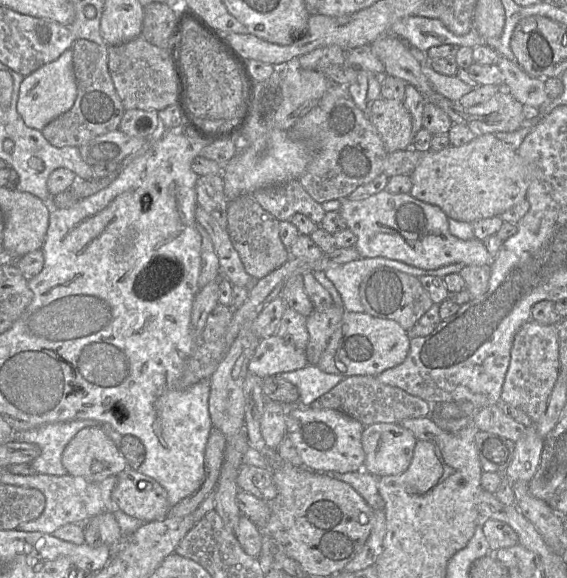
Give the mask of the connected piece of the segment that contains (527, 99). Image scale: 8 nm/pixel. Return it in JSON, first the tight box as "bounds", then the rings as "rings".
{"bounds":[497,55,549,107],"rings":[[[500,55],[497,67],[504,82],[503,88],[523,106],[541,107],[549,99],[545,90],[545,80],[536,79],[526,74],[515,62],[508,61]]]}

